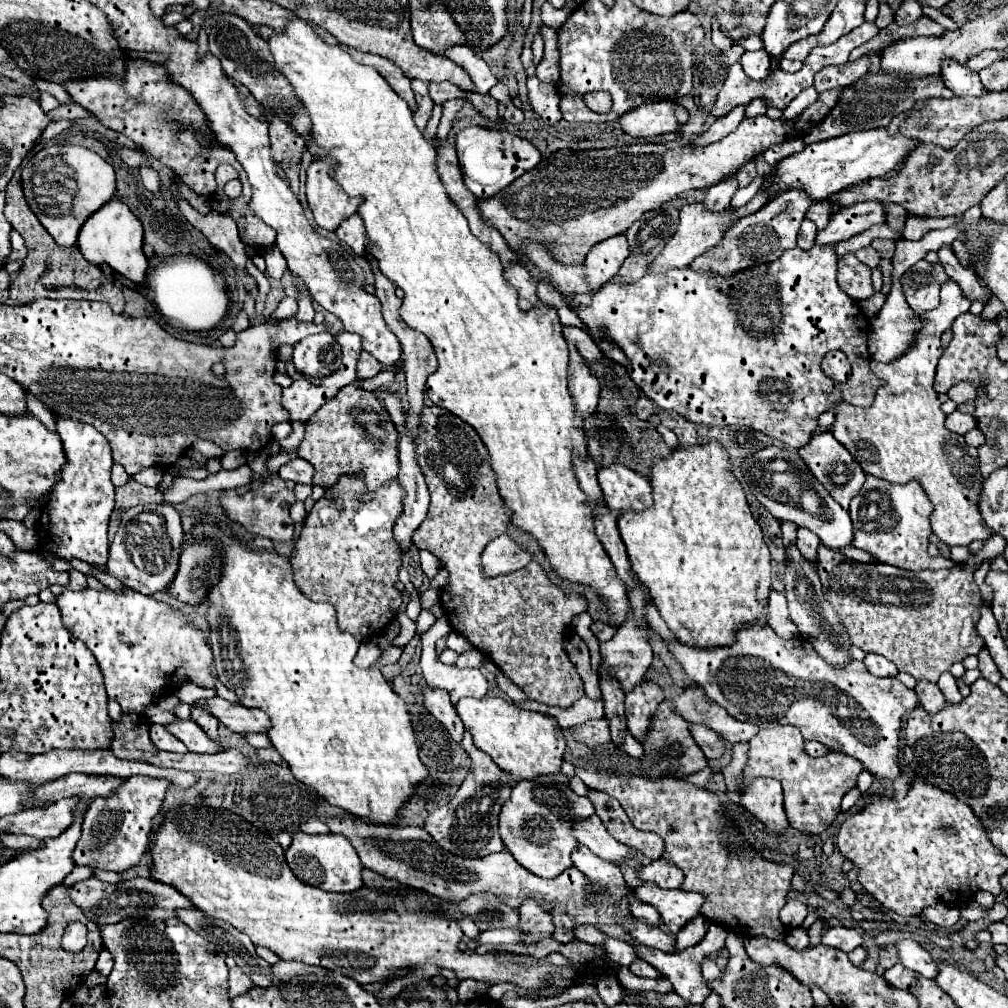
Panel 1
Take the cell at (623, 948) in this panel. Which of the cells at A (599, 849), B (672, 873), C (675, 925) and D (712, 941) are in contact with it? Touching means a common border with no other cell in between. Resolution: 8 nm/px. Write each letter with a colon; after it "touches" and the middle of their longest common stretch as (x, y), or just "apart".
A: apart
B: apart
C: apart
D: touches (635, 950)

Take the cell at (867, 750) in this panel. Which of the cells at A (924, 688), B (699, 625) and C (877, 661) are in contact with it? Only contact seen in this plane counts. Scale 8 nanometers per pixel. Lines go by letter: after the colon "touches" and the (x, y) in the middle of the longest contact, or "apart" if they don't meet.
A: touches (916, 695)
B: touches (722, 645)
C: touches (873, 674)

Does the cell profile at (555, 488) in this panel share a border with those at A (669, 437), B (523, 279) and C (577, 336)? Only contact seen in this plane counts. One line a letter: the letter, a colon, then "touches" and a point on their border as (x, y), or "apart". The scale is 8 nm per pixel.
A: apart
B: touches (508, 281)
C: touches (562, 337)

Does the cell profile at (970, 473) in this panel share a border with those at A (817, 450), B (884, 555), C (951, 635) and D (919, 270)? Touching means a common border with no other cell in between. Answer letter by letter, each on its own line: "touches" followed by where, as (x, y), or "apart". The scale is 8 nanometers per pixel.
A: touches (848, 451)
B: touches (907, 482)
C: touches (979, 539)
D: touches (939, 299)

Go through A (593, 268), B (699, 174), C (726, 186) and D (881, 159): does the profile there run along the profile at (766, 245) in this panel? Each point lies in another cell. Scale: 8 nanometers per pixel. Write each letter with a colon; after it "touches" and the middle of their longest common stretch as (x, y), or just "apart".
A: apart
B: apart
C: apart
D: touches (799, 189)

